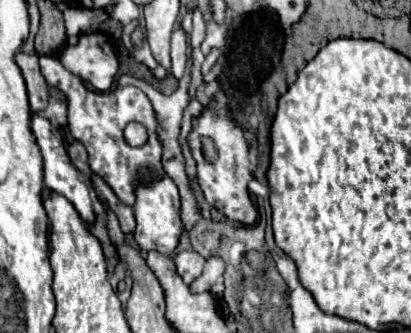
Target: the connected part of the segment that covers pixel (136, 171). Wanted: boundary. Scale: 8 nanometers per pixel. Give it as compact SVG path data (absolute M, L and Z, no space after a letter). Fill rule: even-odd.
M39 57L41 61L41 73L45 81L53 87L59 87L67 97L67 121L69 131L75 139L79 139L87 153L89 153L89 165L95 175L101 175L101 179L113 189L113 193L129 207L135 205L135 189L139 185L151 187L153 181L161 179L165 175L161 165L163 145L157 137L157 115L153 111L153 105L149 103L147 95L133 87L117 87L111 93L97 93L93 89L87 89L83 81L69 73L57 57ZM137 121L147 127L149 141L143 147L131 147L123 139L123 129L127 123Z

